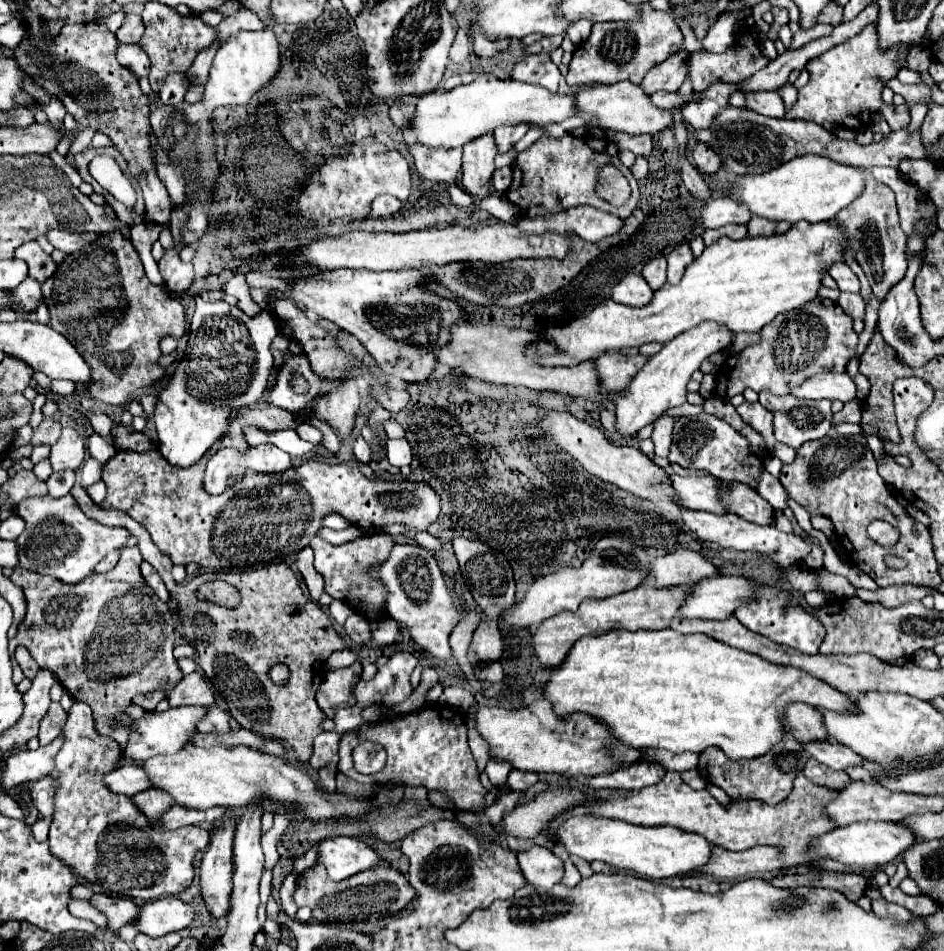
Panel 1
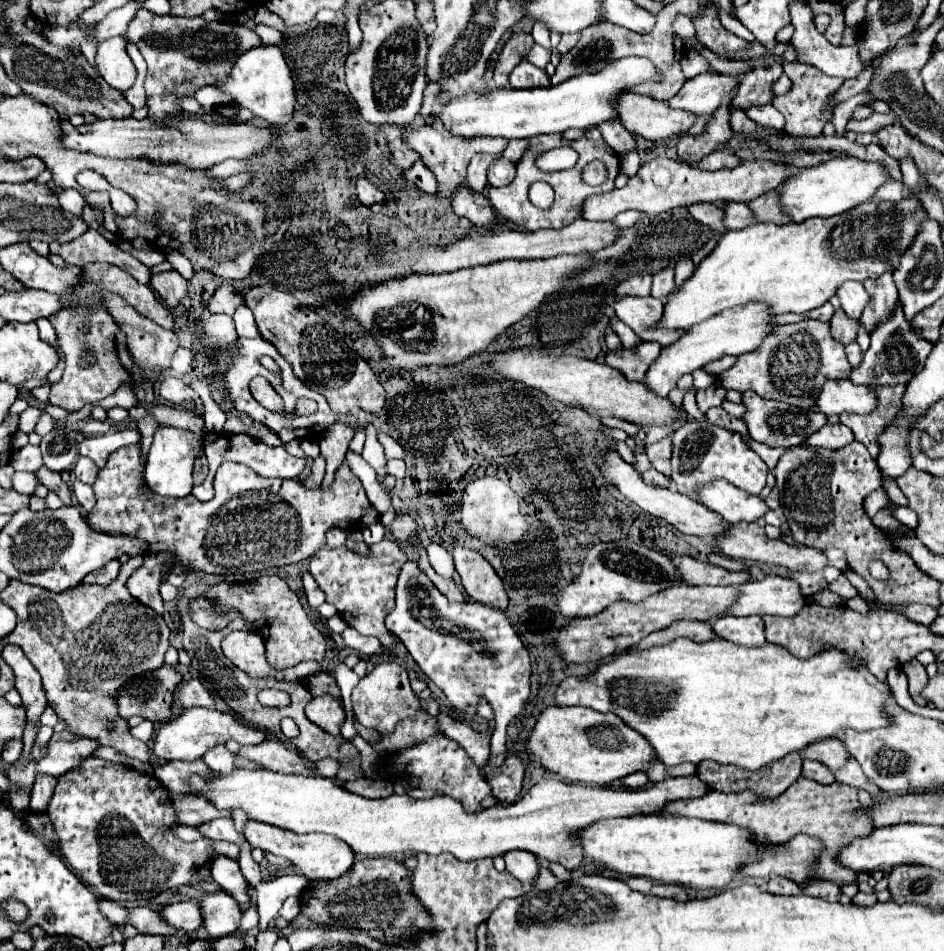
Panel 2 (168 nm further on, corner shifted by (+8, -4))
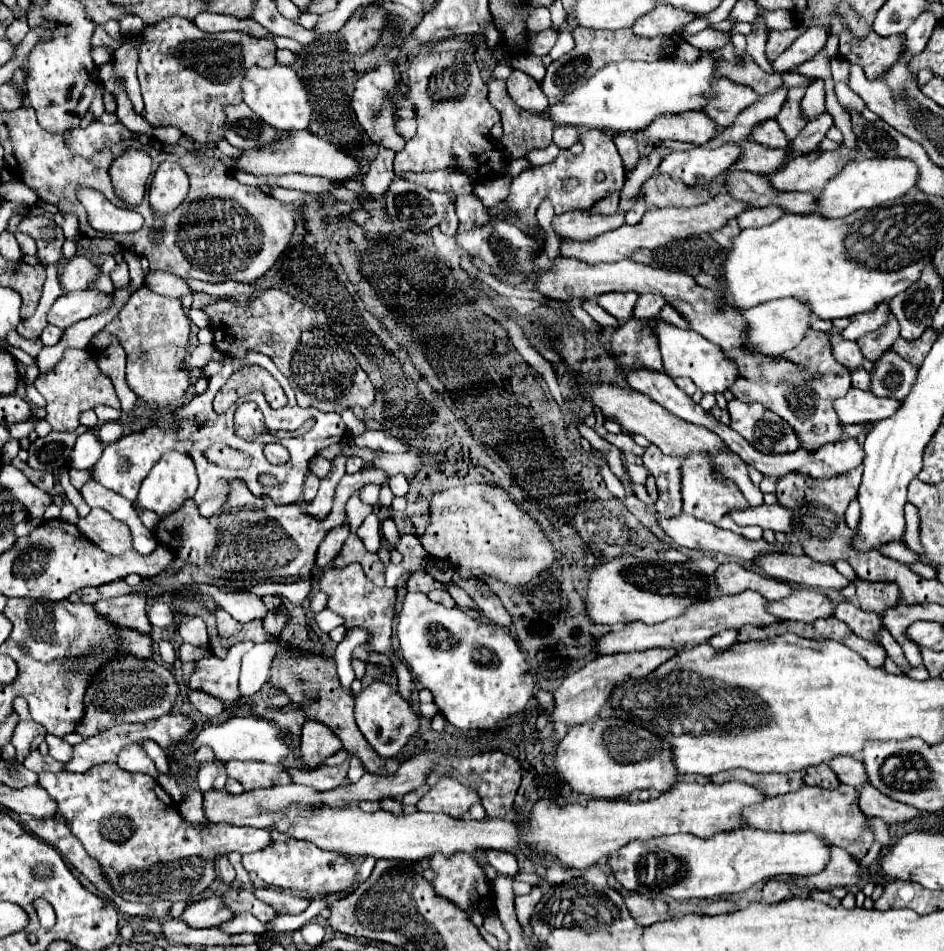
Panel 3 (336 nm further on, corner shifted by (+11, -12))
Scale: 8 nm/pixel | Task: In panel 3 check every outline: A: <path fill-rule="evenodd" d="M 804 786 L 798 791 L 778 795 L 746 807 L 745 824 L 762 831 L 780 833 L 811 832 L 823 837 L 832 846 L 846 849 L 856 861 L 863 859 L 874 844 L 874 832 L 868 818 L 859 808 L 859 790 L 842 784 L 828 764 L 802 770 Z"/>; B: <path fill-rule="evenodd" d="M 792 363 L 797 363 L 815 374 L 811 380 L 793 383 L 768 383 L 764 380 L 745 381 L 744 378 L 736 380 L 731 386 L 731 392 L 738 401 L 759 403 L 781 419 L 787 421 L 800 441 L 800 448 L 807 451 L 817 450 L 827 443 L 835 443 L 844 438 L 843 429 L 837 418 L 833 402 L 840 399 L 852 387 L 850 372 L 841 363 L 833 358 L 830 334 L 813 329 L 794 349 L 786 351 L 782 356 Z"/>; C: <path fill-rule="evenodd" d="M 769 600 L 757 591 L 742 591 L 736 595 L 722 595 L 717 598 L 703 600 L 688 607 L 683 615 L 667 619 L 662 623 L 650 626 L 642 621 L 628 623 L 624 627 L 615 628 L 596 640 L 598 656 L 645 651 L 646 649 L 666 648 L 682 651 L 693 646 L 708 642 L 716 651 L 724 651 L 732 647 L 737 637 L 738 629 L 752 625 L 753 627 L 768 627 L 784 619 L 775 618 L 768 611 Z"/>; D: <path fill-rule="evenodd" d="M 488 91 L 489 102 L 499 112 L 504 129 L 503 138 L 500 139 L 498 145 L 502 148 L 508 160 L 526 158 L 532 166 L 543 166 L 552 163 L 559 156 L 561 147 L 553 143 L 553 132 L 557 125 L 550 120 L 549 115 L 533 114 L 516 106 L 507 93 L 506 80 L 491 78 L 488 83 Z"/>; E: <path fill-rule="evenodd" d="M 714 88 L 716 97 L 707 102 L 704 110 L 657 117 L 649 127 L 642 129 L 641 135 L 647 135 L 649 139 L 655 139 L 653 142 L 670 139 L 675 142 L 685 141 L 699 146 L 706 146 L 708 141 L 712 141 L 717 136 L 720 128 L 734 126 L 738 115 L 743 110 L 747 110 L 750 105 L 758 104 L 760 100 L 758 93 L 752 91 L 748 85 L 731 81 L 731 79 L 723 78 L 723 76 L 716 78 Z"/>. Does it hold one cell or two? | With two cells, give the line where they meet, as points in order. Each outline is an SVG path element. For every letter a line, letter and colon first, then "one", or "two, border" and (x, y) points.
A: two, border (841, 783), (839, 786), (831, 789), (804, 784)
B: one
C: two, border (737, 630), (731, 628), (721, 630), (708, 642)
D: two, border (552, 143), (532, 150), (526, 157)
E: two, border (703, 112), (706, 112), (720, 127)

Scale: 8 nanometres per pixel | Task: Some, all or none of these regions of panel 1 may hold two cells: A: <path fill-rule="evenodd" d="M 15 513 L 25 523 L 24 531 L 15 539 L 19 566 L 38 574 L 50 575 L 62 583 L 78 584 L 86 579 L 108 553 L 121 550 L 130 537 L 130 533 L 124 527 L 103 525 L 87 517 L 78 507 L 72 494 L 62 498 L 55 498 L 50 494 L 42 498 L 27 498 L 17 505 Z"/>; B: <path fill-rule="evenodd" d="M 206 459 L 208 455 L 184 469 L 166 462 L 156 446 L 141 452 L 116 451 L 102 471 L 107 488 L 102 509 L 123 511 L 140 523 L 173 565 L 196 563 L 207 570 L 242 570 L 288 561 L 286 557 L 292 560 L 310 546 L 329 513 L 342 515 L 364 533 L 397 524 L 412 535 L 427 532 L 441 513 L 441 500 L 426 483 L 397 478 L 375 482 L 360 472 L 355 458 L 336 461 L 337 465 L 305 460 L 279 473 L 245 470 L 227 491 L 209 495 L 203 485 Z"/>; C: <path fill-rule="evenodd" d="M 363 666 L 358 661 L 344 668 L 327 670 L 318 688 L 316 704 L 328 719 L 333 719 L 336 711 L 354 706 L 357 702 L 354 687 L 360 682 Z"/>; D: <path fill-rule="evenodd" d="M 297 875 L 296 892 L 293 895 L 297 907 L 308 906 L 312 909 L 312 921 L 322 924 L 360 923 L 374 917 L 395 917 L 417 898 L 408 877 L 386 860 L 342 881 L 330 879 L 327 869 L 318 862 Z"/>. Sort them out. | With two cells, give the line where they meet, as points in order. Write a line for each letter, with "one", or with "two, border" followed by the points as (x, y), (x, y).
A: one
B: one
C: one
D: one

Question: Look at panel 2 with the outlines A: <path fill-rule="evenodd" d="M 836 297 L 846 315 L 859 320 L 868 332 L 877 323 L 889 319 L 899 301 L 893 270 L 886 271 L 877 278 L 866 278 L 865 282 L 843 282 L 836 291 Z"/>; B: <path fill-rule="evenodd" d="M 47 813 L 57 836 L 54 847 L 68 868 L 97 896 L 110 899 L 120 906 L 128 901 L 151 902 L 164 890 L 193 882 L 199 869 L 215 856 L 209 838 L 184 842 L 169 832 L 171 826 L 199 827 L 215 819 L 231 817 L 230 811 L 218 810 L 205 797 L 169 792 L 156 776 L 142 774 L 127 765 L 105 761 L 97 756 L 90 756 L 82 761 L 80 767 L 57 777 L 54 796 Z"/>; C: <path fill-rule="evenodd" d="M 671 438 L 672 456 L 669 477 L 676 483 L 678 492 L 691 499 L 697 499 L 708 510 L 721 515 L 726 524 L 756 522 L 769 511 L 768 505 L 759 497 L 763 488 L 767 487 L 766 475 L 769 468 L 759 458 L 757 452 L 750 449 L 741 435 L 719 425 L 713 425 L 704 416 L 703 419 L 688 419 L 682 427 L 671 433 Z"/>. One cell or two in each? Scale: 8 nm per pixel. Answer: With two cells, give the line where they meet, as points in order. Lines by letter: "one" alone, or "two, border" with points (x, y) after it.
A: two, border (862, 282), (861, 284), (868, 295), (868, 300), (862, 309), (860, 319)
B: two, border (169, 792), (173, 809), (177, 825)
C: two, border (758, 496), (735, 486), (724, 478), (713, 478), (702, 484), (694, 492), (696, 498)

